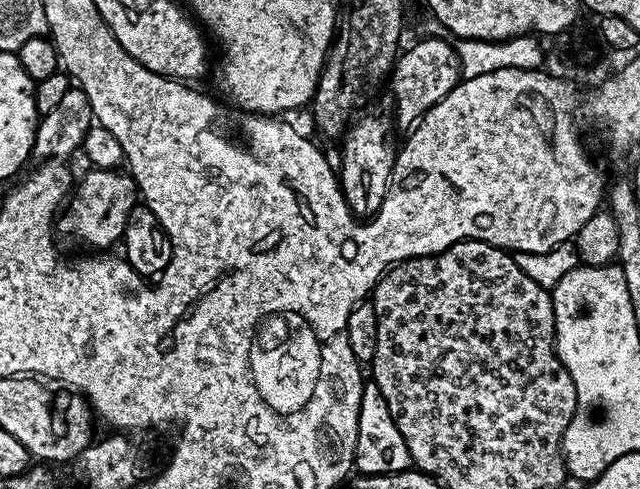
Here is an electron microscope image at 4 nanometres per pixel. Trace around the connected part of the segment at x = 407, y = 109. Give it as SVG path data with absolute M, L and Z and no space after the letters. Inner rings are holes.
M421 38L418 44L411 45L409 49L406 47L398 55L387 80L387 87L393 91L392 115L396 127L398 124L404 130L412 129L427 114L427 110L431 110L431 106L441 101L462 79L456 47L447 41L445 38Z

